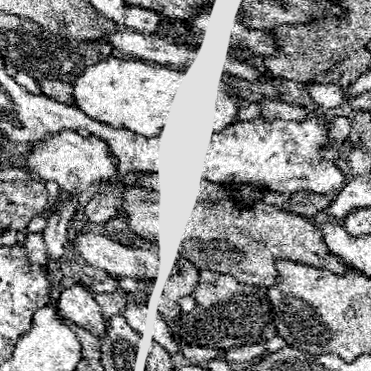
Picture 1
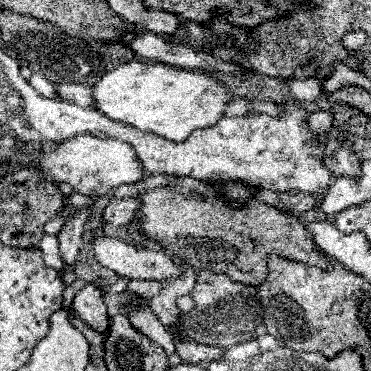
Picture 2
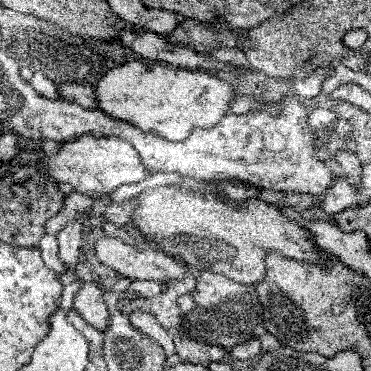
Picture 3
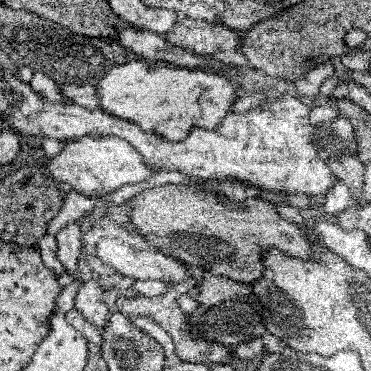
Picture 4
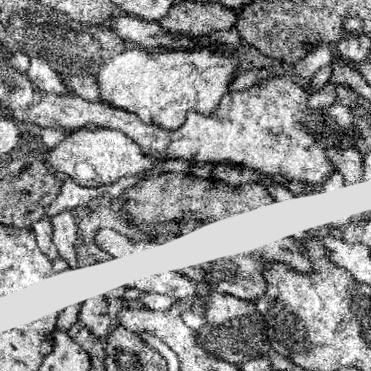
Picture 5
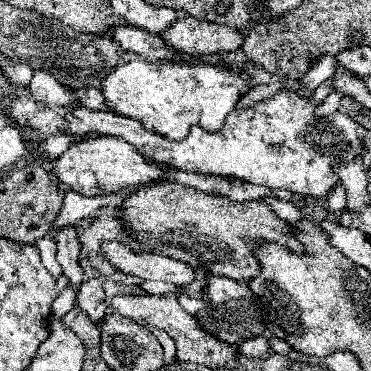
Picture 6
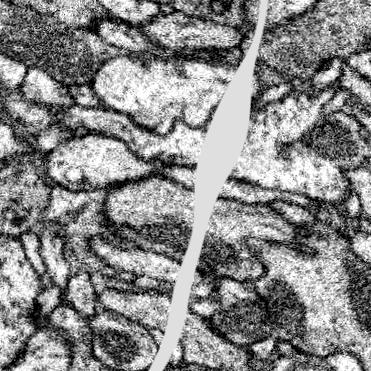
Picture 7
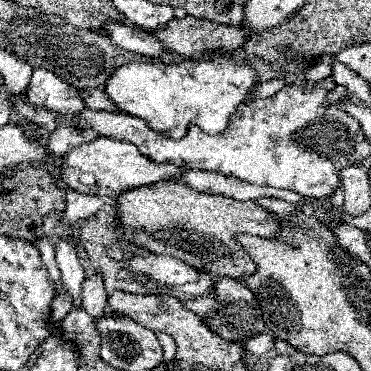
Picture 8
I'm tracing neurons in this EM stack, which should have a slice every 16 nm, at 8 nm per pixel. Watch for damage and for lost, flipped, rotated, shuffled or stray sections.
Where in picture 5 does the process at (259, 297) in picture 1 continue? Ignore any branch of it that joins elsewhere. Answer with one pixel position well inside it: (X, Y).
(238, 334)

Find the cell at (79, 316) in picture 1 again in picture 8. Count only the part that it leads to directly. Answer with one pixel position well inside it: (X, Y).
(94, 296)

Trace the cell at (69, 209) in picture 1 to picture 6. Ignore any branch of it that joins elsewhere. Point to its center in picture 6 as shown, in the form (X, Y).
(67, 257)

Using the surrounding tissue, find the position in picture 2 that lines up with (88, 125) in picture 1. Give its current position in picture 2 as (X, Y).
(108, 129)

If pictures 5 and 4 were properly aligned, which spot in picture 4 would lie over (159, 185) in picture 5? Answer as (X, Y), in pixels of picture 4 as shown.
(162, 195)

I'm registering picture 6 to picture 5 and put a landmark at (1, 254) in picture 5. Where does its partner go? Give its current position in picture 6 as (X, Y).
(6, 271)

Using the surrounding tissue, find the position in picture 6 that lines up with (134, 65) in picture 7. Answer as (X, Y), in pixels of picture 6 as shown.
(150, 71)

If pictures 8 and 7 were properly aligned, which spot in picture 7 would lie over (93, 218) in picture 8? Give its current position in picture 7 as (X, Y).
(78, 213)

